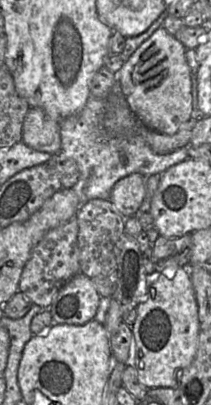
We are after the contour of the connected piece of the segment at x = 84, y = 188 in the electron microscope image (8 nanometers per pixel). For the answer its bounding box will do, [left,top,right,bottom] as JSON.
[60,94,187,205]

